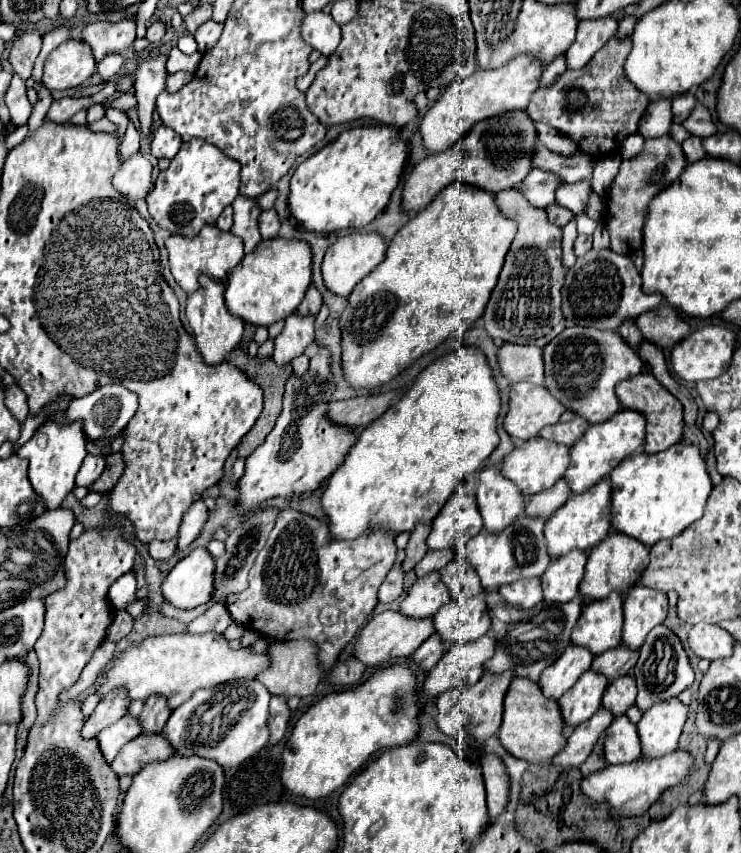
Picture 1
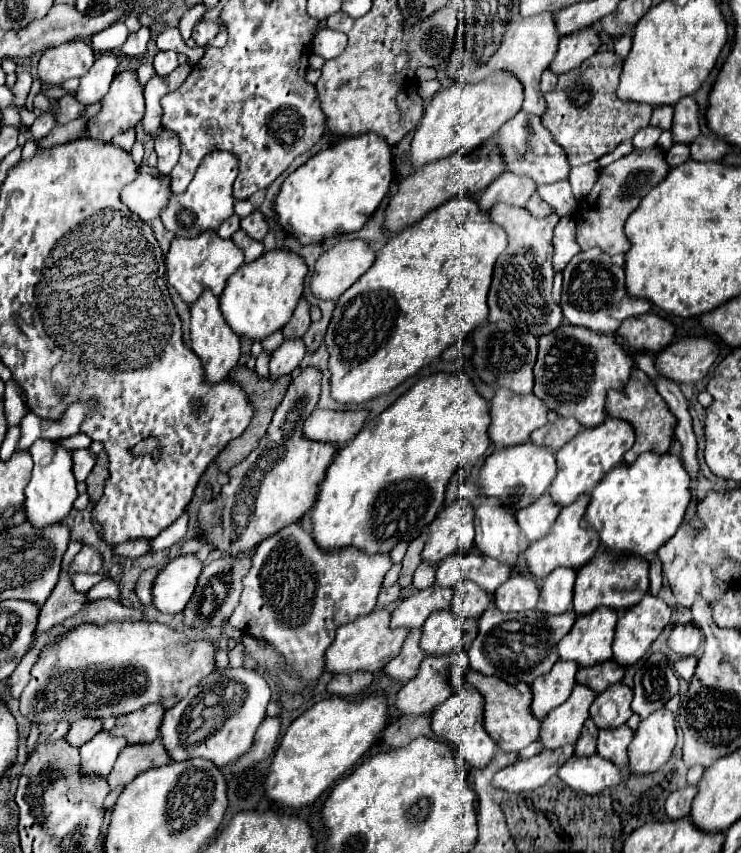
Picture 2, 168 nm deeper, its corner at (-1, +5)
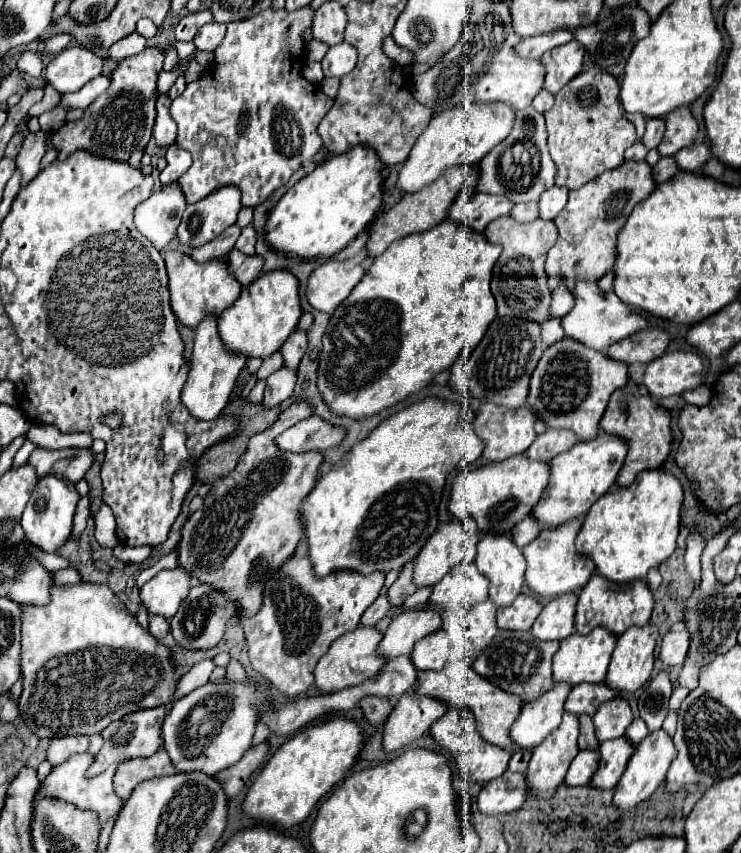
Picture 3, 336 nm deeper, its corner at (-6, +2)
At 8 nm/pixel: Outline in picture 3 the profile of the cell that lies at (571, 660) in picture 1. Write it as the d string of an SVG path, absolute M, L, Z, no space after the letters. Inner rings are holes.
M554 683L554 687L542 693L538 701L530 701L530 705L524 705L520 717L510 729L512 741L518 747L534 749L548 733L552 733L560 725L566 693L570 693L570 689L570 685Z

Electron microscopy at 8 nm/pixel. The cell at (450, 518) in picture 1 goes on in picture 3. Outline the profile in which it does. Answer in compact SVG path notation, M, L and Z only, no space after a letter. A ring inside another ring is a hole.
M456 517L450 519L422 547L422 553L418 555L416 567L414 567L414 583L418 587L432 587L454 565L458 565L462 561L474 561L474 557L476 557L476 543L478 543L478 527L474 525L474 519L462 519L462 521L458 521Z

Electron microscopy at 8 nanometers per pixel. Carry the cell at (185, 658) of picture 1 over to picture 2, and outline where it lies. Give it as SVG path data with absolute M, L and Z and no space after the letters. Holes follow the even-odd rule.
M87 622L87 624L79 624L75 626L73 630L67 630L53 646L47 646L45 650L41 650L33 670L31 670L31 680L29 684L25 686L19 702L19 712L21 716L29 718L33 724L49 724L49 722L59 722L59 720L67 720L67 722L75 722L75 720L81 720L81 718L99 718L99 720L105 720L109 716L123 716L123 714L129 714L129 712L135 712L147 704L161 704L165 708L173 708L181 698L185 698L185 694L189 692L189 688L197 686L197 682L201 682L201 678L209 676L211 672L215 672L217 666L215 666L215 646L207 640L191 640L187 638L183 632L177 632L165 624L157 624L157 622L107 622L103 626L93 626L93 622ZM139 674L145 676L145 680L139 680Z

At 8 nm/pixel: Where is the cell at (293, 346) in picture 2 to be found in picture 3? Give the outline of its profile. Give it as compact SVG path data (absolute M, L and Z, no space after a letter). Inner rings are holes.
M280 367L278 371L274 371L266 379L266 391L264 391L262 403L266 407L276 407L284 399L288 399L296 385L296 373L298 373L296 369L286 369L286 367Z

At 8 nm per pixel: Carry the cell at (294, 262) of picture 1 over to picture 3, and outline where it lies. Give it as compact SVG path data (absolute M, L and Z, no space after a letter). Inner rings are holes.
M274 269L262 273L250 289L242 289L240 297L218 315L218 331L226 347L232 351L240 351L248 357L268 357L282 347L286 337L296 329L298 319L302 315L300 295L298 295L298 279L284 269Z

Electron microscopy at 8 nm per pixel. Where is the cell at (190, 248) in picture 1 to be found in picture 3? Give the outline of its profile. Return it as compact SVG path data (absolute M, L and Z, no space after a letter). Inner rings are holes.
M166 251L164 261L166 261L166 271L168 271L168 289L170 289L172 311L184 325L188 325L192 329L206 315L210 315L210 313L220 315L226 307L230 307L234 303L234 299L238 299L238 295L242 291L240 289L242 285L238 285L238 281L234 281L234 277L230 277L230 265L224 259L210 259L206 263L198 263L186 253Z

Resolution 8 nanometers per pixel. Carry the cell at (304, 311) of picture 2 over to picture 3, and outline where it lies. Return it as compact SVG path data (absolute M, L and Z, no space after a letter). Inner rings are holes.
M294 329L294 333L284 341L282 345L282 355L284 355L284 365L286 367L298 367L302 355L306 353L308 349L308 339L306 339L306 333L300 331L300 329Z

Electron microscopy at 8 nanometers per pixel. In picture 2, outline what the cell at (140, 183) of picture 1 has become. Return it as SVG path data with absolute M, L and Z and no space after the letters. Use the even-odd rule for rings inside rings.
M141 170L137 174L137 180L125 186L121 192L121 202L147 224L161 216L163 208L169 204L169 198L171 178L149 170Z

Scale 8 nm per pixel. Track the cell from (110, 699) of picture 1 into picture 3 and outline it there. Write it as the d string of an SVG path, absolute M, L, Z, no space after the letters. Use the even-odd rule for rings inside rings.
M70 735L70 737L54 737L48 747L48 761L52 765L58 765L66 759L70 759L76 753L88 751L90 739L88 735Z

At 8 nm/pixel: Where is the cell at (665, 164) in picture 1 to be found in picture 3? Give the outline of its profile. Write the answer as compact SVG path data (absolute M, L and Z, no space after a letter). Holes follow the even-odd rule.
M624 161L622 165L604 171L580 189L570 191L568 205L554 219L558 227L558 241L548 251L546 273L552 279L550 289L554 291L560 277L566 279L568 289L578 279L600 279L614 267L616 261L616 239L622 231L632 209L644 201L656 189L652 167L646 161Z

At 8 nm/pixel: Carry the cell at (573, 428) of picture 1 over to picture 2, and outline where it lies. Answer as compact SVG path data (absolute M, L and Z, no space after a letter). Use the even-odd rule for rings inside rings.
M557 418L555 422L545 424L543 428L535 430L531 434L531 442L537 446L547 446L551 450L559 450L565 446L577 432L581 430L581 424L573 418Z

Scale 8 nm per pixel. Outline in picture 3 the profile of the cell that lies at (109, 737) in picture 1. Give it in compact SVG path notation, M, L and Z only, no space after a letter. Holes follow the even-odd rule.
M80 753L80 755L74 755L70 757L68 761L64 761L62 765L56 765L52 769L52 773L40 783L38 791L40 795L44 797L58 797L58 799L64 799L76 807L82 807L82 809L92 809L98 813L100 817L100 825L104 825L112 815L116 815L122 807L122 801L116 797L114 789L112 789L112 777L116 773L116 765L110 765L106 771L102 771L100 775L96 777L86 777L90 765L94 763L94 755L90 753Z

